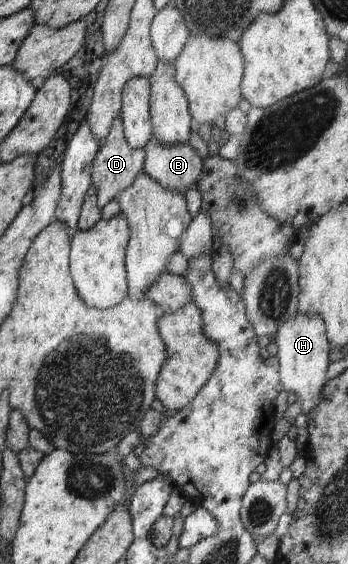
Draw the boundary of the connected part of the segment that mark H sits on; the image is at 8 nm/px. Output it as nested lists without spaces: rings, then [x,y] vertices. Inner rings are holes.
[[[299,314],[284,321],[274,333],[277,345],[277,371],[282,389],[293,391],[301,402],[302,413],[311,411],[320,398],[323,386],[326,384],[325,375],[329,367],[329,350],[332,348],[326,334],[325,322],[317,314]]]

